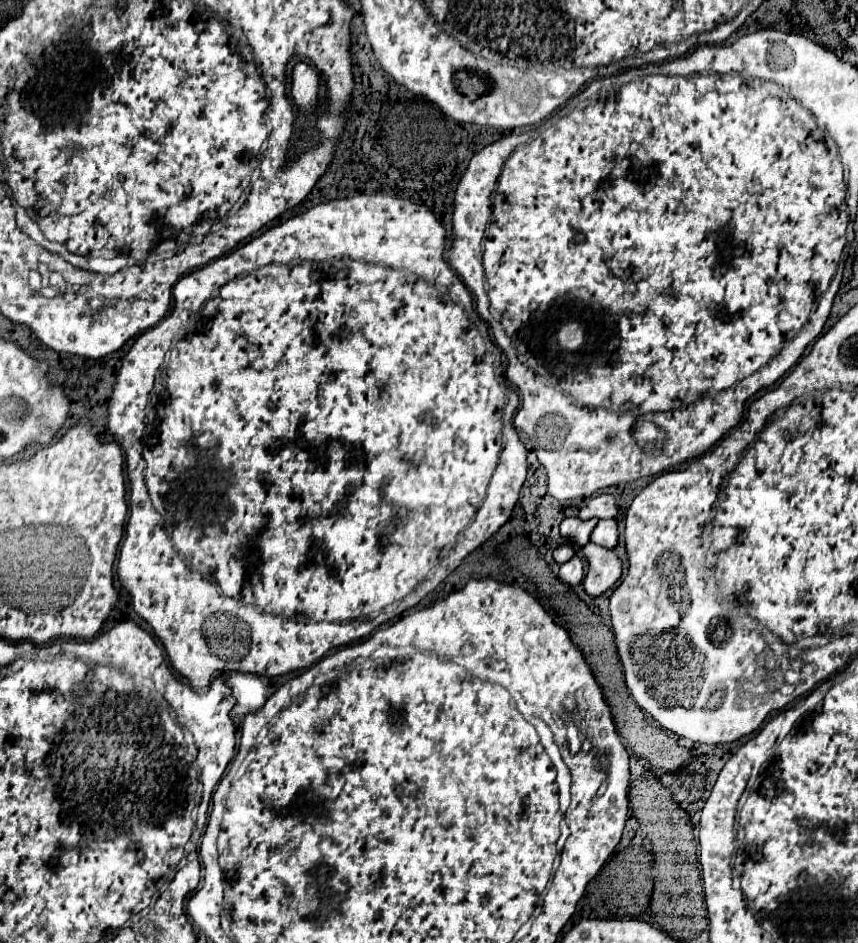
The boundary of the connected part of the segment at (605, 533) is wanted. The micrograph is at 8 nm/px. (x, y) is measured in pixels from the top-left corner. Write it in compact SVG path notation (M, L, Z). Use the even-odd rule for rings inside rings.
M600 520L590 536L590 542L602 548L614 548L618 544L618 528L614 520Z

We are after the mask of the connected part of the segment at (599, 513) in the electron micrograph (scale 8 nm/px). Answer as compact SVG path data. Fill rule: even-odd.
M598 494L598 496L592 496L588 498L578 516L582 520L590 520L590 518L614 518L618 512L616 508L616 502L614 502L614 496L612 494Z

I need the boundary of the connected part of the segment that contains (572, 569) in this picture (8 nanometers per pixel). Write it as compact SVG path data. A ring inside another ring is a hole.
M574 554L568 562L564 562L560 566L560 572L558 572L558 578L568 584L568 586L578 586L584 578L584 566L582 566L582 560L578 554Z

